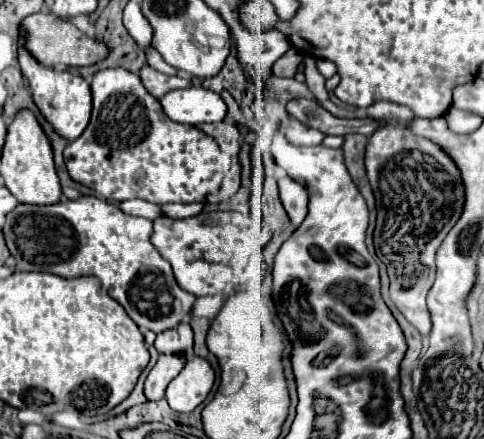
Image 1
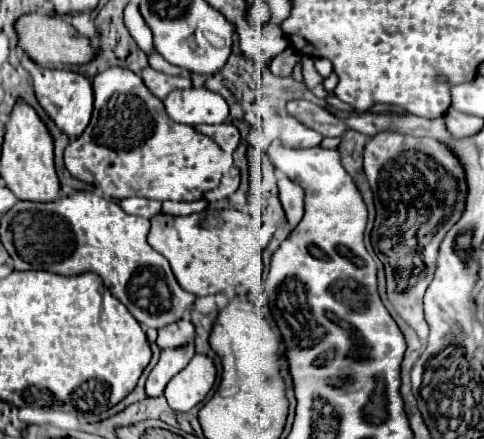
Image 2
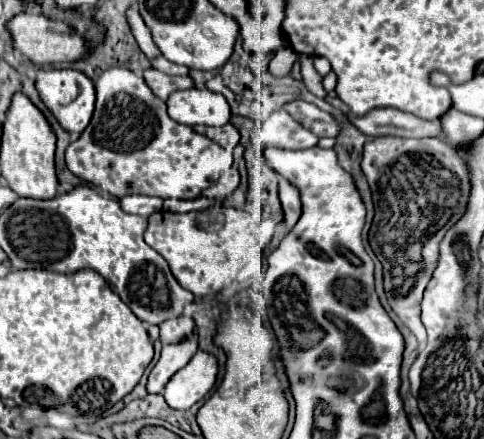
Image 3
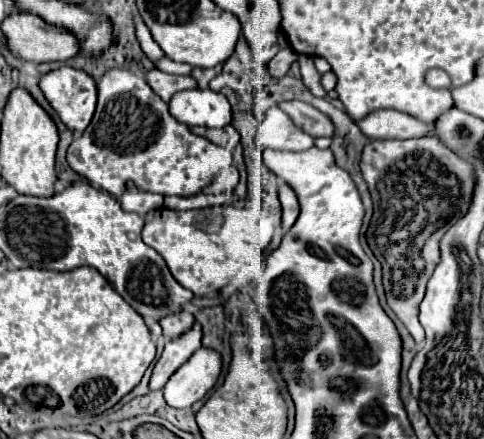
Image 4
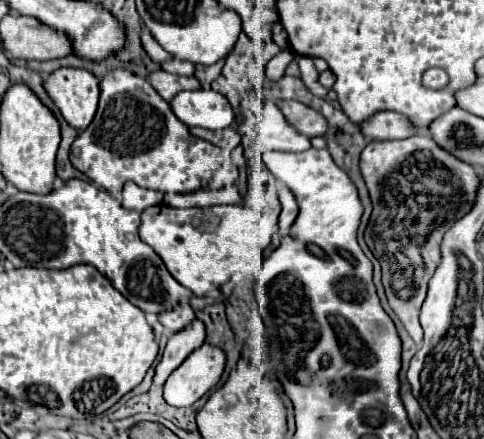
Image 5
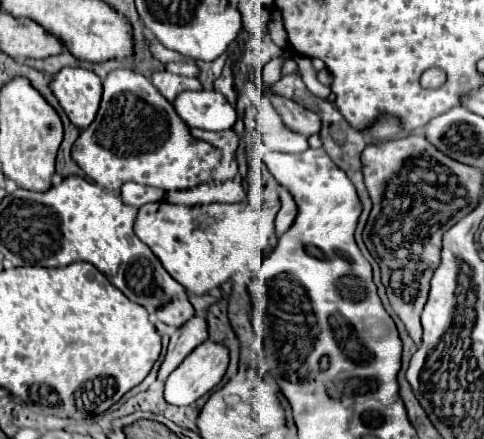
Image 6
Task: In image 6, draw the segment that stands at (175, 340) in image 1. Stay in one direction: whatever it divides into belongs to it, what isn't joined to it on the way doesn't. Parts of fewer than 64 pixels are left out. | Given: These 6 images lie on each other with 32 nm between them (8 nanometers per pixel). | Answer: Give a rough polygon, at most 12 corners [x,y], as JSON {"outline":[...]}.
{"outline":[[174,298],[154,314],[178,328],[194,316],[188,298]]}

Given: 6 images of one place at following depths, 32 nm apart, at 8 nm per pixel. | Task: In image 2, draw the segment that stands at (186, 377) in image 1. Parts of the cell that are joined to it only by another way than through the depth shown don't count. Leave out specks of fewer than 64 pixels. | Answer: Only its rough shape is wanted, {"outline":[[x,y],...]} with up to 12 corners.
{"outline":[[196,354],[164,396],[172,410],[188,412],[216,380],[214,360]]}

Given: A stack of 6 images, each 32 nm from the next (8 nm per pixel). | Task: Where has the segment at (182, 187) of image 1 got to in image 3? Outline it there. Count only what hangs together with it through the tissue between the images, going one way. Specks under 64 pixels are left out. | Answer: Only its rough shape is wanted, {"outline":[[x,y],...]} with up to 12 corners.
{"outline":[[106,70],[66,148],[114,198],[196,198],[226,150],[174,122],[142,76]]}

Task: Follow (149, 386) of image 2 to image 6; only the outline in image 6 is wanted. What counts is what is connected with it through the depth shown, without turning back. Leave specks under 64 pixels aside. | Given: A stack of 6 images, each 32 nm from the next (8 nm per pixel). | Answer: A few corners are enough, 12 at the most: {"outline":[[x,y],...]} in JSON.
{"outline":[[194,314],[172,330],[166,360],[158,378],[170,372],[204,340],[208,322]]}

